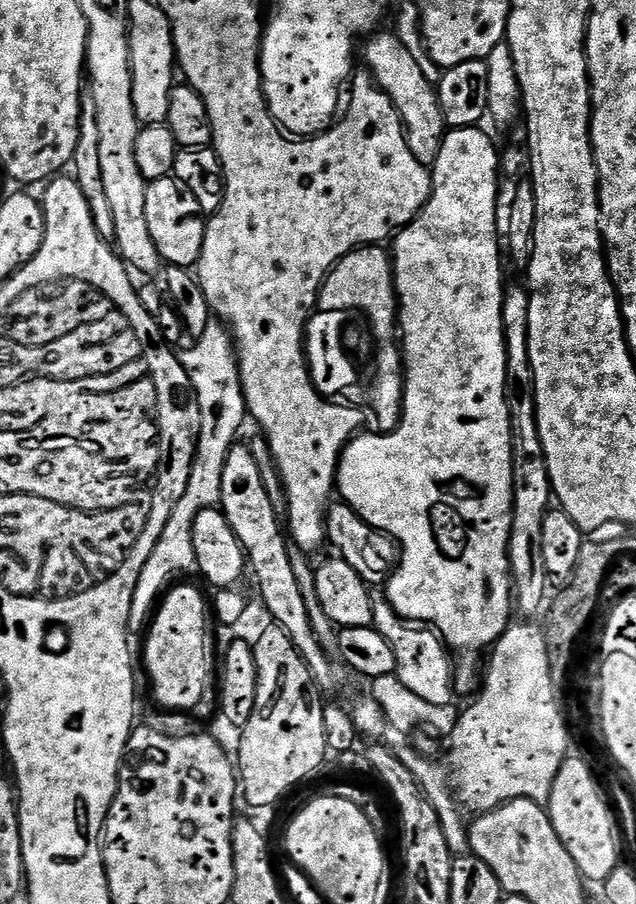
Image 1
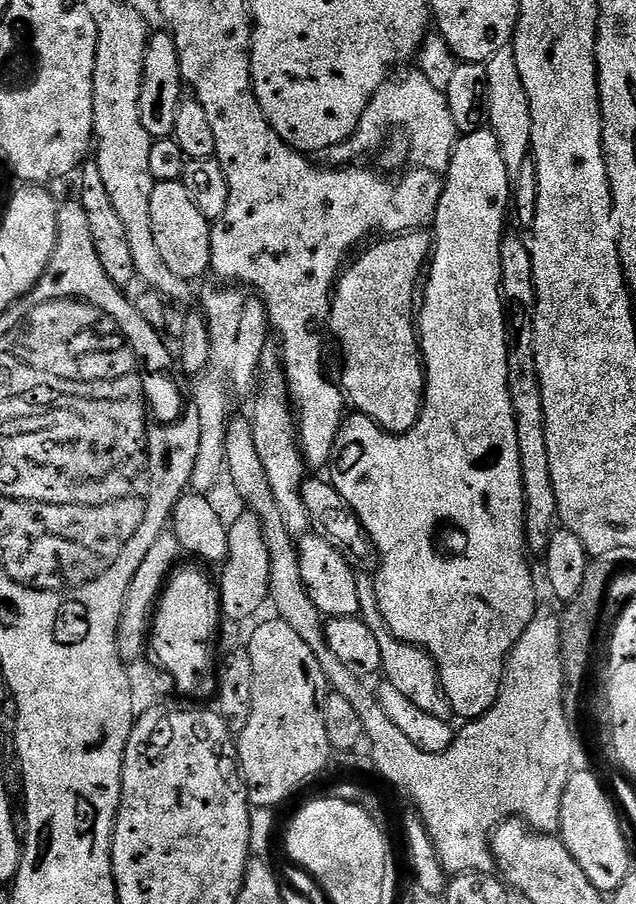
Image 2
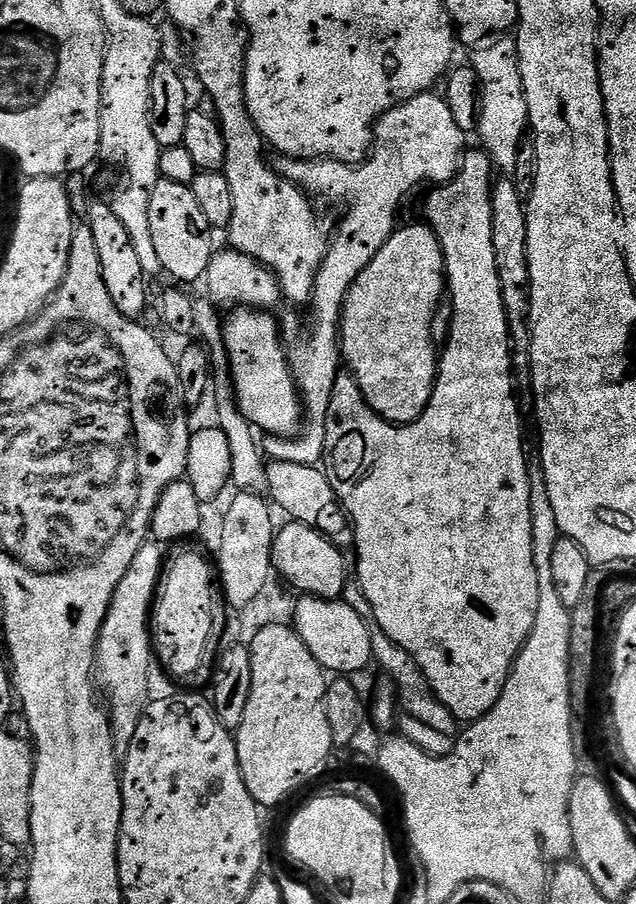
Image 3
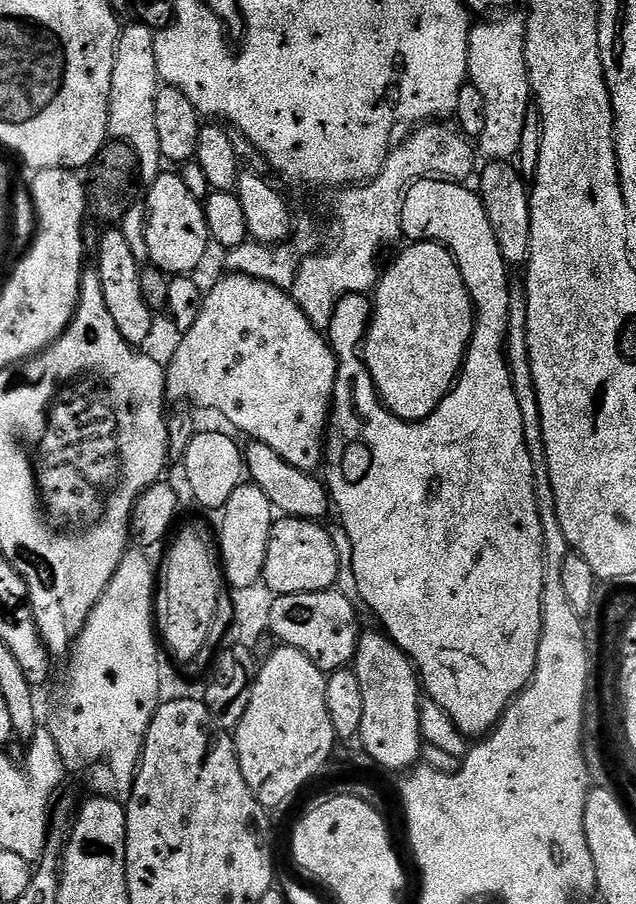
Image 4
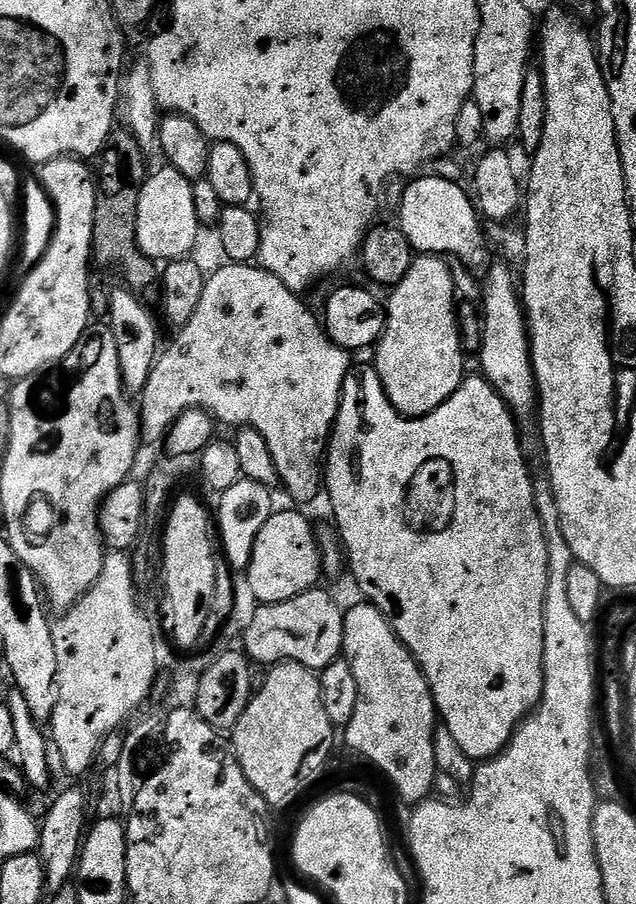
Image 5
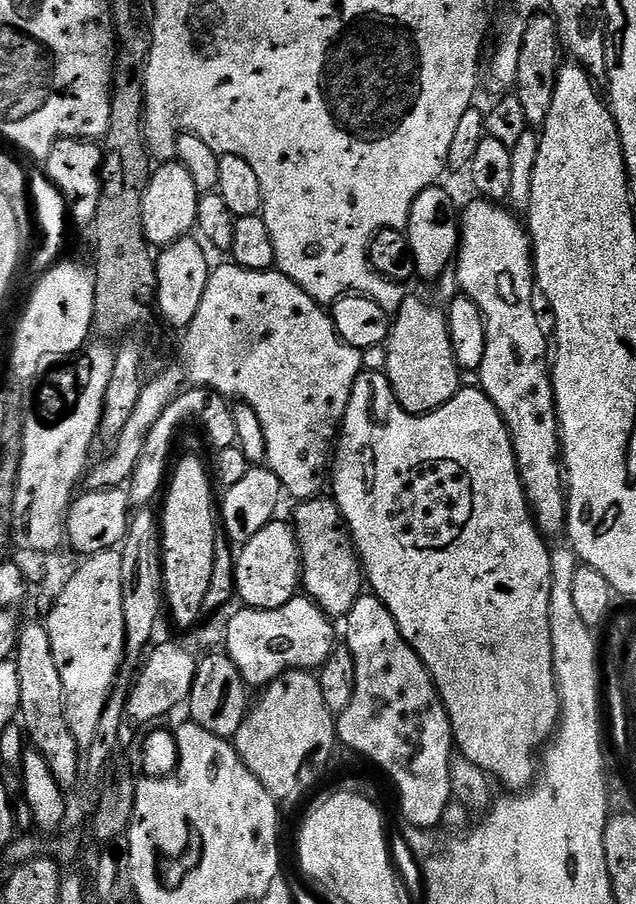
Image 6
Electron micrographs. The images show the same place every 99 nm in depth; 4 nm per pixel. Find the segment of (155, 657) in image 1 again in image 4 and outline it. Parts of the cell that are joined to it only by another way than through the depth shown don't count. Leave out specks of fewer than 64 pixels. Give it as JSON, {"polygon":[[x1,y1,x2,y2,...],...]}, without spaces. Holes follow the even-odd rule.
{"polygon":[[188,524,178,532,167,545,168,557,164,565,158,568,154,623,167,655,169,652,177,665,185,666,191,663,210,637,214,610,218,610,218,594,222,590,222,561,213,529,211,532,200,524]]}

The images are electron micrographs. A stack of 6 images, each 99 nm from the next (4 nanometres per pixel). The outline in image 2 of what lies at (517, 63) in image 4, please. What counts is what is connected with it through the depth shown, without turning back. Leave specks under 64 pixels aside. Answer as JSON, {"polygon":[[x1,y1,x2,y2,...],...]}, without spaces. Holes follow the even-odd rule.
{"polygon":[[508,45,487,61,488,126,498,138,509,181,516,181,531,151,532,119,529,98,518,71,515,47]]}

